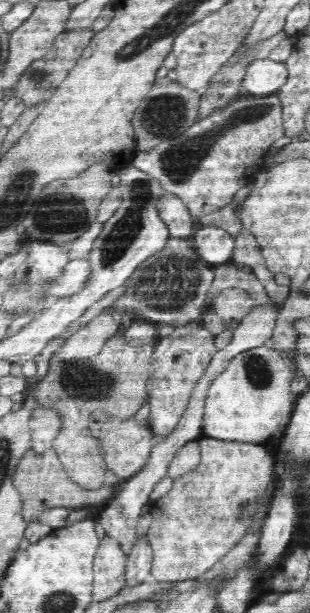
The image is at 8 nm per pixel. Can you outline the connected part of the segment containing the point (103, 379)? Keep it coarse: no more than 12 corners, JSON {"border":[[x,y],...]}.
{"border":[[106,339],[87,359],[51,356],[37,405],[51,448],[85,490],[105,484],[92,412],[128,420],[147,402],[157,339]]}

